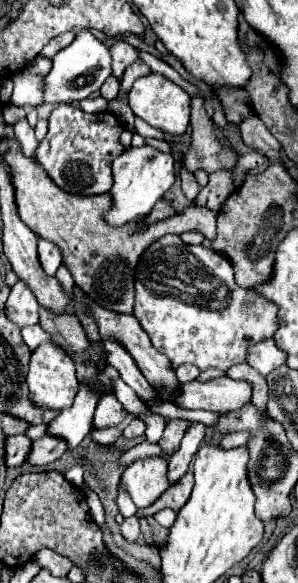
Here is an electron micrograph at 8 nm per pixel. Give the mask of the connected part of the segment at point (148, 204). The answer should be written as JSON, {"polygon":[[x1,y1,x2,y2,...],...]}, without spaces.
{"polygon":[[130,146,124,150,114,162,112,162,112,174,114,174,114,186,110,190,114,198,114,208,110,214,106,214,106,222,114,226,122,226,138,216,150,214,154,204,164,196,164,192,170,190,170,186,176,180,174,170,174,158,172,154,160,152,152,146]]}

